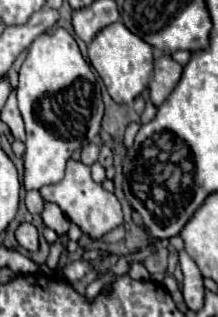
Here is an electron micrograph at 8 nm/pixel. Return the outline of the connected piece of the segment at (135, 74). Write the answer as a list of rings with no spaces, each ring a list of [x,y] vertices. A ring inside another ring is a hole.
[[[114,22],[106,28],[102,28],[94,40],[88,44],[88,60],[94,66],[94,70],[100,74],[108,94],[118,104],[130,104],[136,96],[142,94],[146,88],[150,74],[152,74],[152,46],[132,34],[122,22]]]

